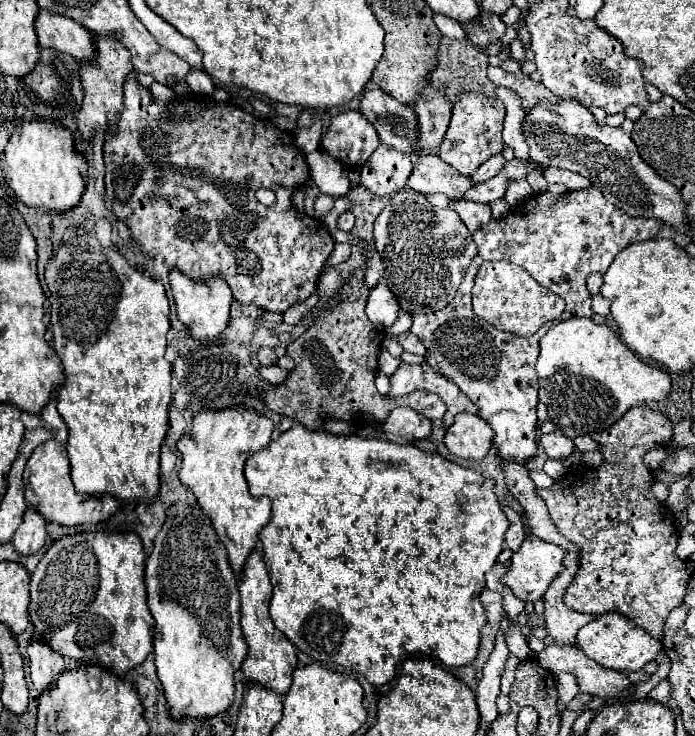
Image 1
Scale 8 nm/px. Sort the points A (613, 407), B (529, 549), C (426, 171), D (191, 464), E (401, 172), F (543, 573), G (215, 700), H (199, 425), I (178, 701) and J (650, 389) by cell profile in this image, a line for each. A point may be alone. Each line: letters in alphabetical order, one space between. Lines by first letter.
A J
B F
C
D H
E
G I

